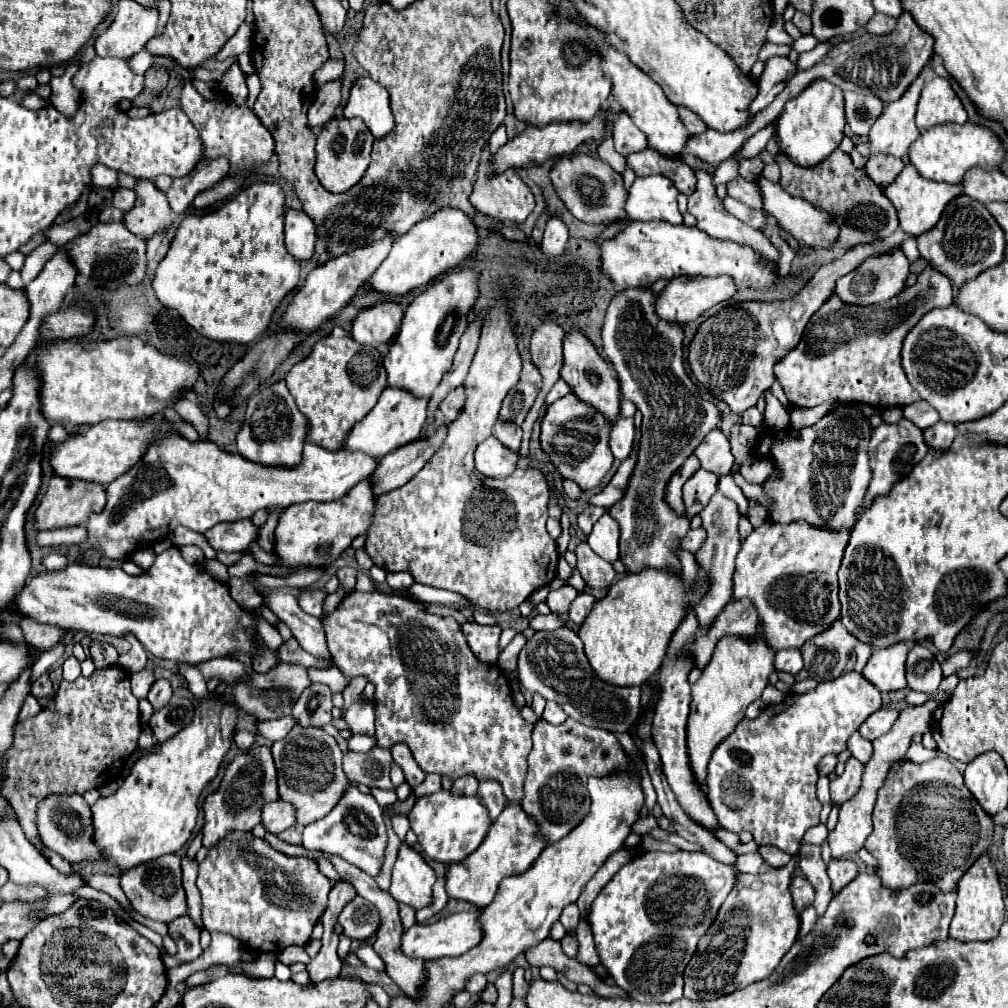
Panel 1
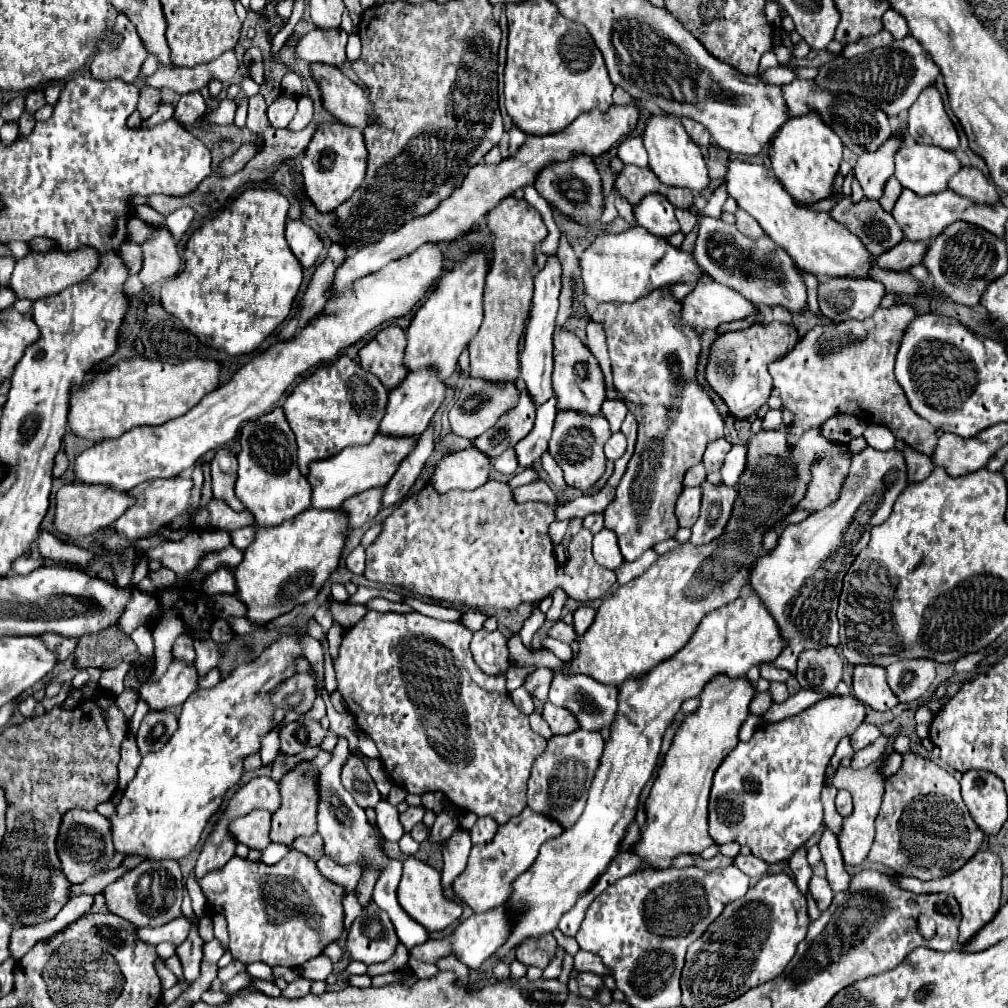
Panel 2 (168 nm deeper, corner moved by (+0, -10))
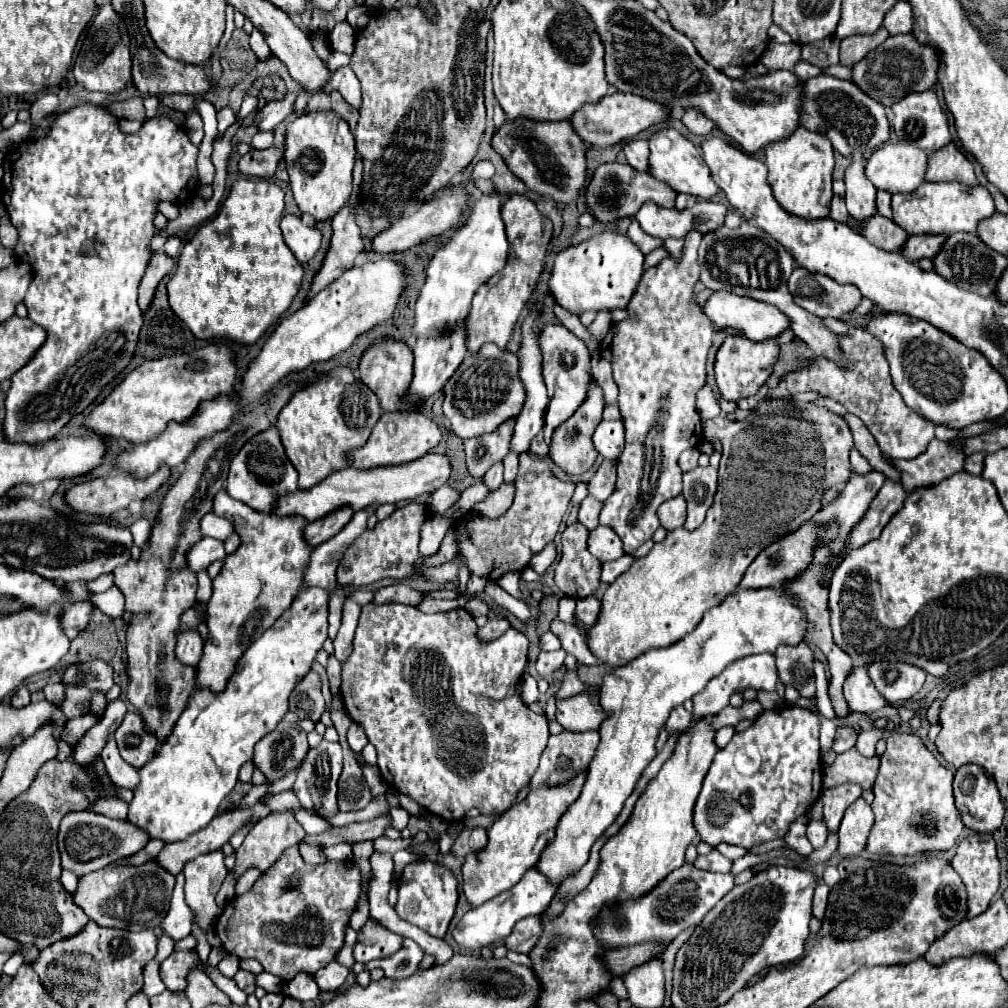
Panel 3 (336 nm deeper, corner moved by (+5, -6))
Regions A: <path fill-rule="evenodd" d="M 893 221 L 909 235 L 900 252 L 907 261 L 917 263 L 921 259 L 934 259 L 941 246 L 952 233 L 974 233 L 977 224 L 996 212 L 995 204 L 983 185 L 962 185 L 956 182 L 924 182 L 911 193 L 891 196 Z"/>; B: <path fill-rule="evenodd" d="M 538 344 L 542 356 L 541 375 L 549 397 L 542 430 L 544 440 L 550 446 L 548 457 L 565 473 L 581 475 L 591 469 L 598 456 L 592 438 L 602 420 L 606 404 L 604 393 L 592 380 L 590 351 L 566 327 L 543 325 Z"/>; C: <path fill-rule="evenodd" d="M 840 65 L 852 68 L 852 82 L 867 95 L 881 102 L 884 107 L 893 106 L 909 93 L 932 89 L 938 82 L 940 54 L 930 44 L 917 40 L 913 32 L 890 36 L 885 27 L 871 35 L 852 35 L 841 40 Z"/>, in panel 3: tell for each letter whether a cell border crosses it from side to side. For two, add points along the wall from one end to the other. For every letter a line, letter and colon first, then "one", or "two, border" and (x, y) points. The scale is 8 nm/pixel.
A: two, border (949, 235), (937, 233), (935, 235), (911, 234), (909, 236)
B: two, border (591, 379), (584, 399), (552, 433), (549, 444)
C: two, border (890, 36), (870, 51), (851, 67)

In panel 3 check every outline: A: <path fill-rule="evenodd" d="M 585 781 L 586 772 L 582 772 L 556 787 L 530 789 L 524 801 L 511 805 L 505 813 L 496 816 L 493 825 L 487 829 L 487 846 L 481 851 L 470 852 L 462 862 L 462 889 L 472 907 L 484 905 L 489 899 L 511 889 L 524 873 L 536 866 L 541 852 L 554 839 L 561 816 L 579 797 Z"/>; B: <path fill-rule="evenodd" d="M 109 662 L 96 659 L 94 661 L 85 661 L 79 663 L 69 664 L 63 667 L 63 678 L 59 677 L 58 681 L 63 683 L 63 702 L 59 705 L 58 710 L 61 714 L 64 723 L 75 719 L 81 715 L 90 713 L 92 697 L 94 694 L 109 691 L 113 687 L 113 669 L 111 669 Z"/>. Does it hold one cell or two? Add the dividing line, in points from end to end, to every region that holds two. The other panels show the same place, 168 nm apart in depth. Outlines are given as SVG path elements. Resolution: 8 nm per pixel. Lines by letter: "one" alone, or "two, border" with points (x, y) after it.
A: one
B: one

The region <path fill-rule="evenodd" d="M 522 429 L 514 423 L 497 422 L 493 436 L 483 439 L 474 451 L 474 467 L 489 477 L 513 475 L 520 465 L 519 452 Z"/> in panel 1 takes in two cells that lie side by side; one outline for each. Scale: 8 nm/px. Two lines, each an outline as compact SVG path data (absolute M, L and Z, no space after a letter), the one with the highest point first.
M498 421L493 428L493 437L496 437L496 439L513 454L519 454L520 452L522 435L521 427L515 426L514 423Z
M496 437L483 439L474 451L474 467L478 473L489 477L513 475L520 465L518 454L513 454Z

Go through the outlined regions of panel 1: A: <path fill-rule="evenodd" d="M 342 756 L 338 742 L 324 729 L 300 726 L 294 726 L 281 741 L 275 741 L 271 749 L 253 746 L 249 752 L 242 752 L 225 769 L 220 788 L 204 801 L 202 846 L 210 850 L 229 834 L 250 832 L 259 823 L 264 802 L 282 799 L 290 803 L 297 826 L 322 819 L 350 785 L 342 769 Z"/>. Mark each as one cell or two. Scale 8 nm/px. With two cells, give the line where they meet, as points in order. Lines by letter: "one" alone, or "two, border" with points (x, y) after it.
A: two, border (271, 749), (272, 760), (276, 769), (279, 798)

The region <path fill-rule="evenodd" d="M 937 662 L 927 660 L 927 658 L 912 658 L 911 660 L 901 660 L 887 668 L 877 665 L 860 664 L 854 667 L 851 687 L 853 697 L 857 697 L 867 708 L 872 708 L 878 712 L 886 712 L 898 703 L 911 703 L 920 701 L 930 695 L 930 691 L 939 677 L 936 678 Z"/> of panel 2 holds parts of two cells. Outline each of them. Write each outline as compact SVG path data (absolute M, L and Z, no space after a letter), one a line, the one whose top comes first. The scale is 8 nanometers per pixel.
M927 658L901 660L886 668L888 685L900 703L920 701L930 695L936 678L937 662Z
M860 664L854 667L853 673L853 697L866 704L867 708L886 712L898 705L899 700L888 685L886 668Z

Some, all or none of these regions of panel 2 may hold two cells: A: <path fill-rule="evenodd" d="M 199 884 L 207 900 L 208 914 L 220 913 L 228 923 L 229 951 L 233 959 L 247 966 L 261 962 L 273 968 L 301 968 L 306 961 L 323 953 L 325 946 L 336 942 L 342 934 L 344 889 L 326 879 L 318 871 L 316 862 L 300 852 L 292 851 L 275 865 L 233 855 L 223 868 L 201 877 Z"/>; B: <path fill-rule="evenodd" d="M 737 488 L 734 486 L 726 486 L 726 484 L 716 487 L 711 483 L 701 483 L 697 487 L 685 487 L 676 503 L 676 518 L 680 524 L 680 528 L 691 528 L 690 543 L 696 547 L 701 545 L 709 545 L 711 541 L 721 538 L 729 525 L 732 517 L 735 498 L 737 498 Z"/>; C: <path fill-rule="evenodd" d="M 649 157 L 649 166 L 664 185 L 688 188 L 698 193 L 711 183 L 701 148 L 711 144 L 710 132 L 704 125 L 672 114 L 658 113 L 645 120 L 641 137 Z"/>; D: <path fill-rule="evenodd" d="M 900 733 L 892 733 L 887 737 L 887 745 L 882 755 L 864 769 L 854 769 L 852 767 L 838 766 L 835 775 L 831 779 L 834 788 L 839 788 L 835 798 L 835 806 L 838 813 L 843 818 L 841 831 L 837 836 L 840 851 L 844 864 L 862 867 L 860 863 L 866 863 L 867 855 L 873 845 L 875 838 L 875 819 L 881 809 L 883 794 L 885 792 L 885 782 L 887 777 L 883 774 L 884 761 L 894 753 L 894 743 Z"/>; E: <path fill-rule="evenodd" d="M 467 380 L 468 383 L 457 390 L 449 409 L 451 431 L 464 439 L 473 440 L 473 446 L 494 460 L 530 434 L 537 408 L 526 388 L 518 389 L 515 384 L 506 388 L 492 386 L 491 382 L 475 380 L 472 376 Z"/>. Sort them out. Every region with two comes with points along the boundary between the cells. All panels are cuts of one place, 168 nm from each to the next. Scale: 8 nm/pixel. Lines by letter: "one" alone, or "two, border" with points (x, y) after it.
A: one
B: two, border (701, 486), (702, 493), (698, 516), (691, 527)
C: two, border (681, 118), (681, 125), (688, 136), (701, 147)
D: two, border (839, 789), (846, 790), (852, 800), (852, 810), (842, 817)
E: two, border (519, 389), (518, 400), (513, 407), (502, 414), (493, 425), (473, 440)

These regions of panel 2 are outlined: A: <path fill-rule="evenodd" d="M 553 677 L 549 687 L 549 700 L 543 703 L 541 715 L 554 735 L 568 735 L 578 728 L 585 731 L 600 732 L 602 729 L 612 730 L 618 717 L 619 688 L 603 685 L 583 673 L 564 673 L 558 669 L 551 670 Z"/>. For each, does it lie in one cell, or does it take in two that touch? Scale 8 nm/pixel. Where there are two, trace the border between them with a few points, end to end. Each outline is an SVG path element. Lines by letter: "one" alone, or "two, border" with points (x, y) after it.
A: two, border (548, 700), (556, 706), (564, 706), (573, 715), (580, 727)

